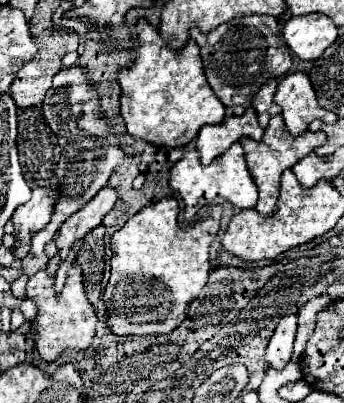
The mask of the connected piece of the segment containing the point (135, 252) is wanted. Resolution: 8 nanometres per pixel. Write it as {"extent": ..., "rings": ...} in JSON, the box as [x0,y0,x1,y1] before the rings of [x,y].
{"extent":[104,198,222,334],"rings":[[[162,198],[154,204],[144,206],[136,212],[118,232],[112,234],[112,260],[110,260],[110,282],[104,292],[104,306],[106,306],[106,324],[114,334],[168,334],[172,332],[186,316],[190,302],[194,302],[202,288],[208,282],[210,262],[208,262],[208,248],[220,228],[222,204],[214,206],[208,216],[200,218],[192,226],[178,224],[178,202],[176,198]]]}

